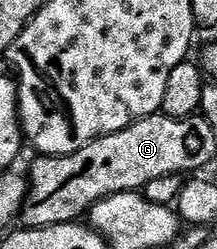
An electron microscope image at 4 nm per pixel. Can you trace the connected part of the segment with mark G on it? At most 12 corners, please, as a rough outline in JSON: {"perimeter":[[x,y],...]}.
{"perimeter":[[144,117],[39,156],[21,224],[193,174],[198,129]]}

